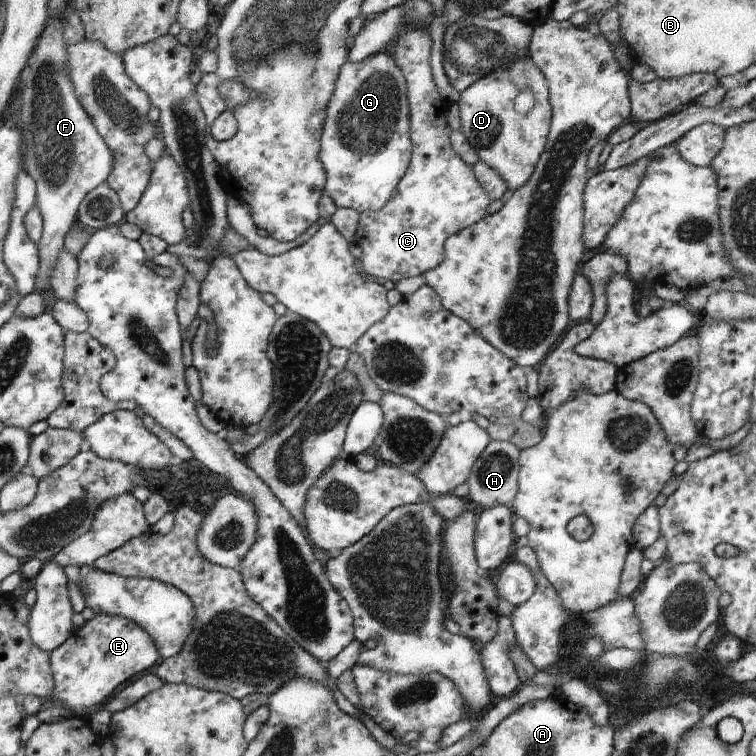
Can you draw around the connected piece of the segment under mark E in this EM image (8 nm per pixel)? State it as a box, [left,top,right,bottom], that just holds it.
[49,615,161,717]

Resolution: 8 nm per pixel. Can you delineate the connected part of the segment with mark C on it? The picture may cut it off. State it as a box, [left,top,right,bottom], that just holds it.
[354,27,493,284]

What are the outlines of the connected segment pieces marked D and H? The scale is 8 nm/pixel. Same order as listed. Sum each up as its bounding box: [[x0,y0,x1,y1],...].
[[457,54,552,190],[467,441,520,510]]

